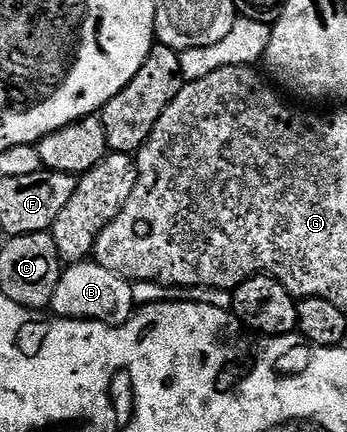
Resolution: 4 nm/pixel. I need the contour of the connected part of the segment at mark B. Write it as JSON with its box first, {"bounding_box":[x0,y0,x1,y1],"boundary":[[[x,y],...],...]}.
{"bounding_box":[50,261,136,327],"boundary":[[[94,261],[73,263],[62,268],[57,289],[53,289],[50,310],[60,319],[92,319],[118,327],[127,322],[136,310],[133,286],[117,273]]]}

